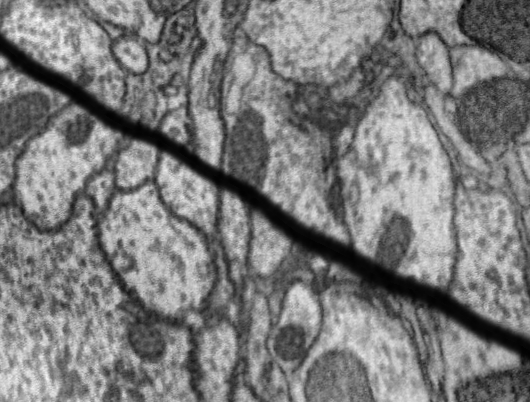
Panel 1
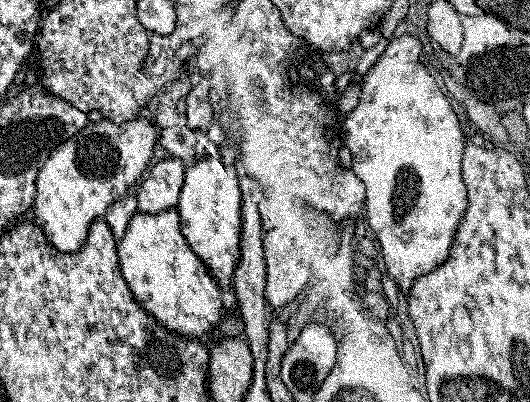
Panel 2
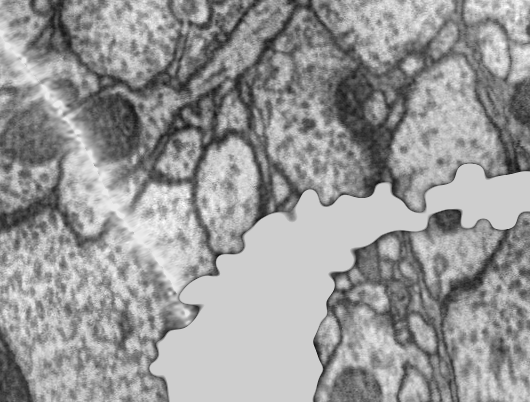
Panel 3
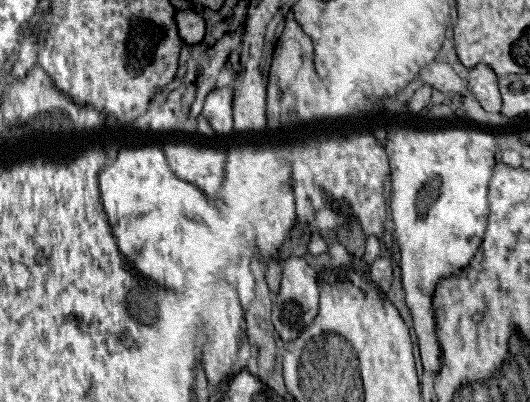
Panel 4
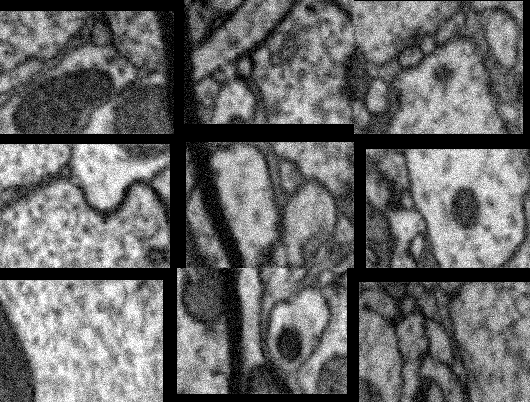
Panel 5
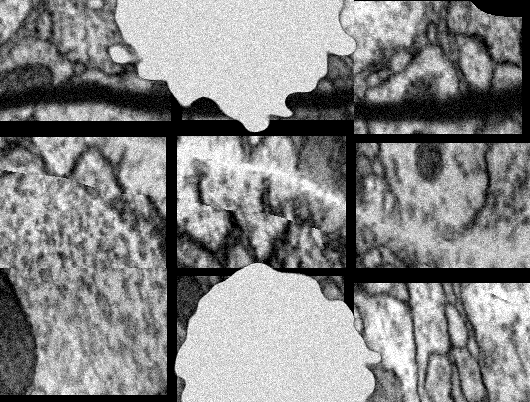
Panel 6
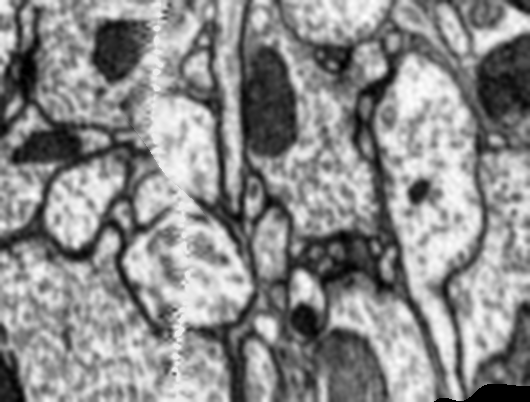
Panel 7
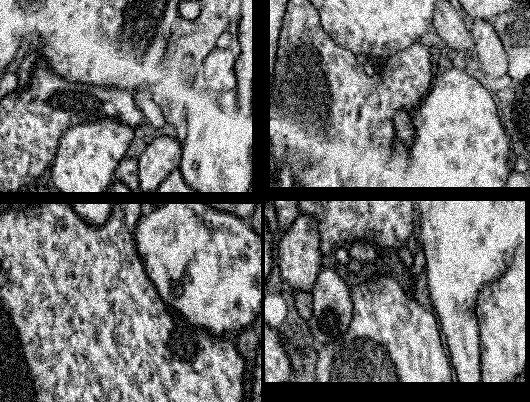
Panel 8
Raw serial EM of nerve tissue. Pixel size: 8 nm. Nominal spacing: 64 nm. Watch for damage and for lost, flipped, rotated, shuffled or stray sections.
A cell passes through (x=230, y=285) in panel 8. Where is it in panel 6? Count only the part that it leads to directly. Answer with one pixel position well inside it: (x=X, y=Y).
(x=160, y=186)

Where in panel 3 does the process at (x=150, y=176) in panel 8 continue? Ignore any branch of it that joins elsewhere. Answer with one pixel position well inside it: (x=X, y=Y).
(x=182, y=152)

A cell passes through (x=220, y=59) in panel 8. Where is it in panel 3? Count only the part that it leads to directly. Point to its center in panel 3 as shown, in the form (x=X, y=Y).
(x=233, y=116)

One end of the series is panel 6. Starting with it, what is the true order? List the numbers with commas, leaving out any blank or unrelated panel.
6, 5, 3, 2, 1, 4, 7, 8

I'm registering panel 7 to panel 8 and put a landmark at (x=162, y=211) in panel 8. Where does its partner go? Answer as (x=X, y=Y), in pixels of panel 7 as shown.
(x=147, y=241)

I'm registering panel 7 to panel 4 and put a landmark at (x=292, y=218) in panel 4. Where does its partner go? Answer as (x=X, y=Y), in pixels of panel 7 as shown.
(x=290, y=236)

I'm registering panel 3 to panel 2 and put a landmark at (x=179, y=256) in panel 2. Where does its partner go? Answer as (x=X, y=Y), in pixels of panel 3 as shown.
(x=189, y=230)

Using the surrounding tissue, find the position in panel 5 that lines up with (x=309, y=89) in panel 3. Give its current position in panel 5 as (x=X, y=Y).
(x=321, y=70)

